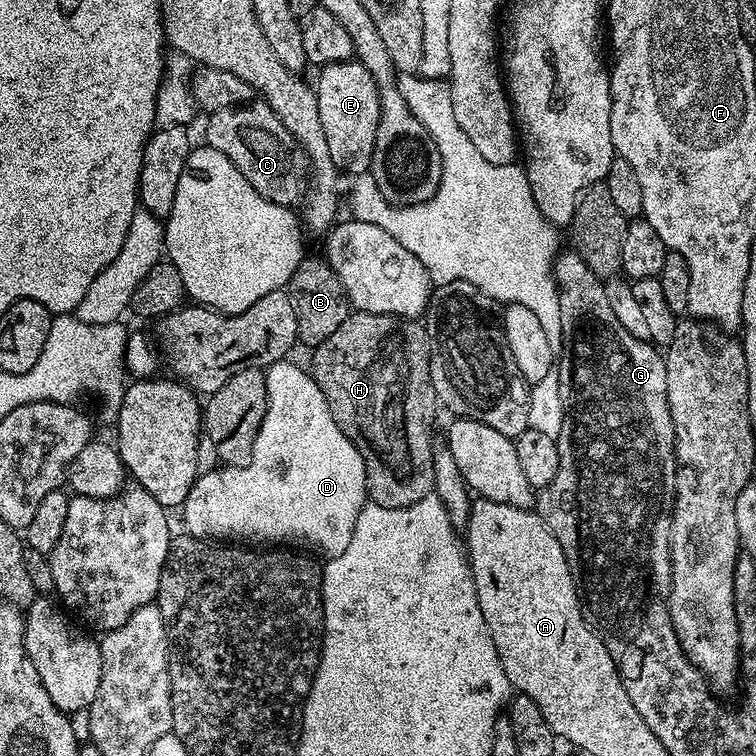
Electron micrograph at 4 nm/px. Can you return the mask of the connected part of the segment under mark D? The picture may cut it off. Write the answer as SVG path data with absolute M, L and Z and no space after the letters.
M285 358L266 369L268 405L251 460L243 468L220 466L217 472L197 475L182 505L187 535L216 542L276 536L276 540L312 544L320 552L348 547L348 535L354 534L352 520L368 500L366 466L354 442L334 422L311 371L290 361Z

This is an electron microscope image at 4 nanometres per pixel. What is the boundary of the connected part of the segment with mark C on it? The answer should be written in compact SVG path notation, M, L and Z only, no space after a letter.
M245 102L238 108L213 112L207 120L208 125L204 128L207 147L226 154L242 178L246 178L246 182L250 182L250 186L254 186L262 198L287 209L303 201L310 183L310 161L267 104Z

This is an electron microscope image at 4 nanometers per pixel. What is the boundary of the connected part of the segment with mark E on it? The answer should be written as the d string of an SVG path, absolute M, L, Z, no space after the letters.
M355 59L325 64L319 69L320 77L314 80L316 97L318 98L318 118L322 118L322 130L326 134L326 146L330 146L330 158L334 166L341 172L364 174L371 169L374 142L378 138L378 122L380 121L380 88L376 79Z

